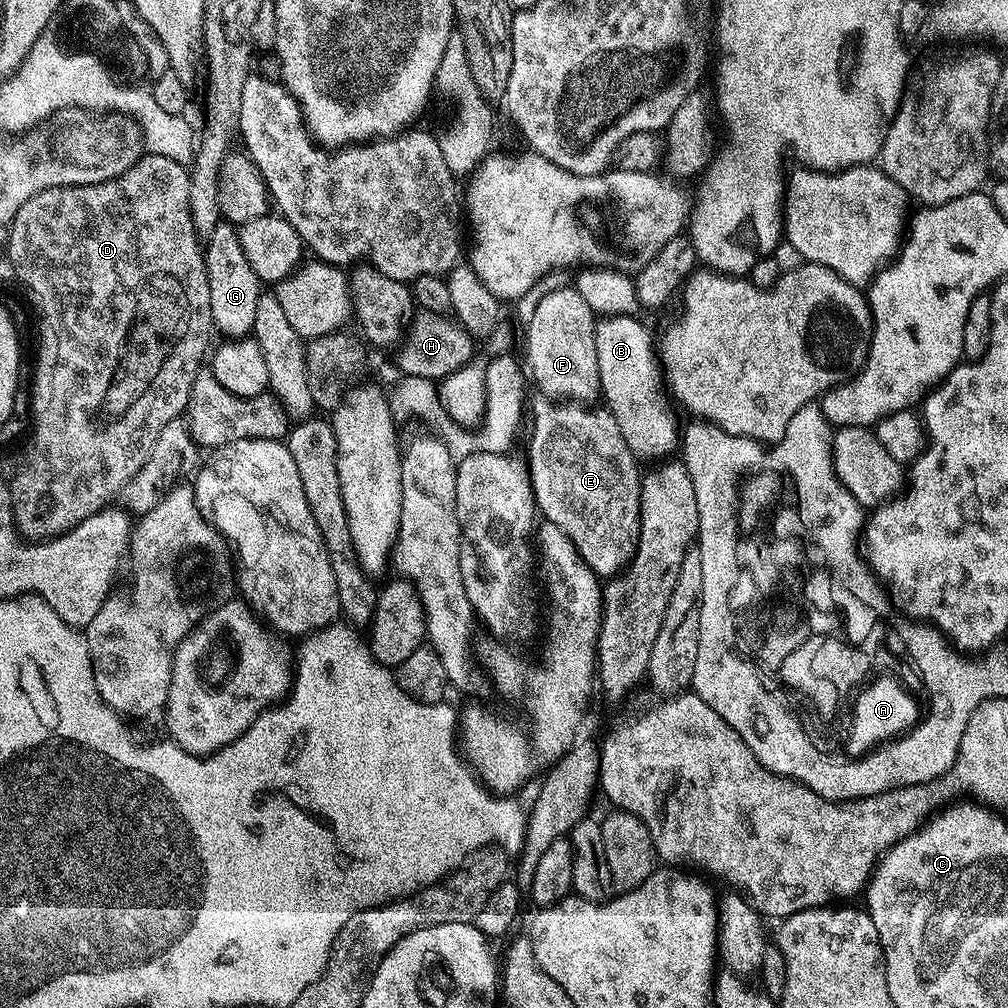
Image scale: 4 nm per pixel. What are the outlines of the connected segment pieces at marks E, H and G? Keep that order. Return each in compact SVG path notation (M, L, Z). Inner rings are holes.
M543 394L537 397L530 404L532 437L528 440L526 463L539 515L568 535L597 576L611 578L627 568L640 537L641 465L630 446L626 446L626 438L622 438L622 430L618 430L618 422L614 422L614 414L610 414L607 406L592 408L596 406L561 402Z
M417 311L395 349L396 364L404 376L417 376L433 382L440 382L445 376L473 363L473 336L451 315Z
M221 222L215 226L215 230L206 238L205 244L206 270L210 282L210 314L212 315L212 327L217 333L221 332L224 338L244 338L251 333L254 326L254 313L258 307L258 298L262 294L262 281L254 269L250 267L249 259L242 250L239 231L235 225Z

